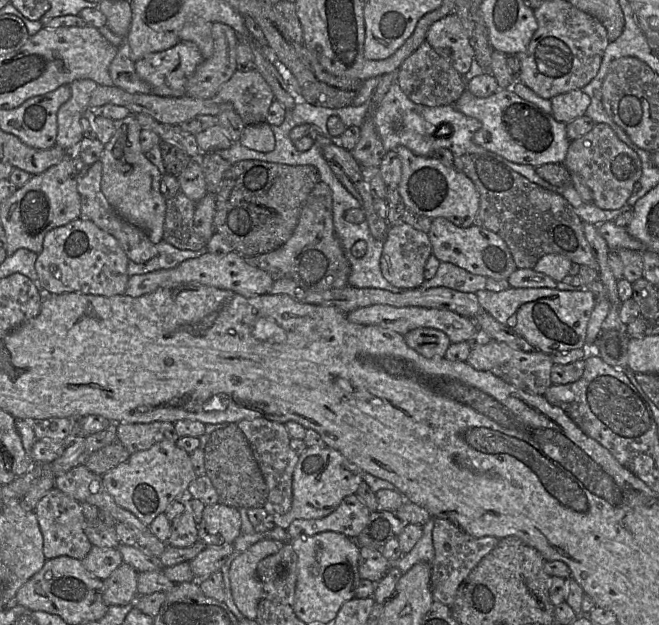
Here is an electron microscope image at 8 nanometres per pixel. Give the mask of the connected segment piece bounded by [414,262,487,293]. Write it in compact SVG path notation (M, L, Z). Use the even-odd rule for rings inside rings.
M441 262L436 275L414 289L446 287L459 292L476 293L486 289L486 280L485 276L472 274L449 262Z

